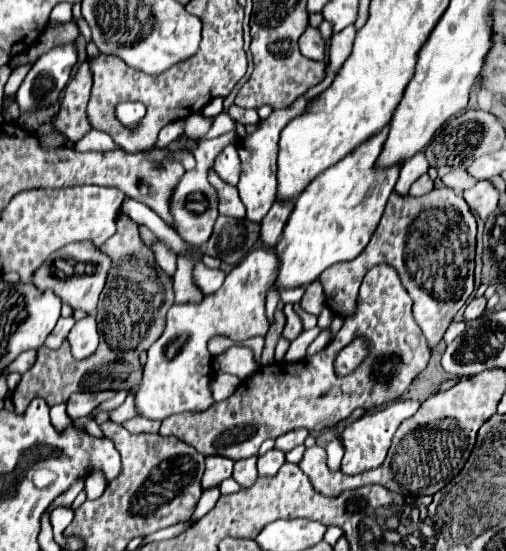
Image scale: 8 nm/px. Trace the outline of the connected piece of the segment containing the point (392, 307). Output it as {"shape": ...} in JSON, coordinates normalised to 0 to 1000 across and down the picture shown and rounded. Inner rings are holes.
{"shape":[[[743,481],[723,495],[711,517],[704,564],[680,579],[676,597],[636,637],[585,659],[553,655],[514,666],[494,688],[478,691],[466,713],[447,728],[423,731],[419,742],[387,757],[340,753],[320,764],[312,786],[320,793],[348,793],[407,829],[435,826],[458,837],[490,833],[510,822],[510,811],[530,793],[545,797],[589,775],[636,782],[680,764],[704,739],[743,742],[787,724],[846,662],[850,644],[854,633],[814,575],[814,543],[794,521],[787,495],[771,481]],[[704,612],[723,615],[731,641],[711,666],[684,684],[668,684],[660,652],[672,633]]]}

